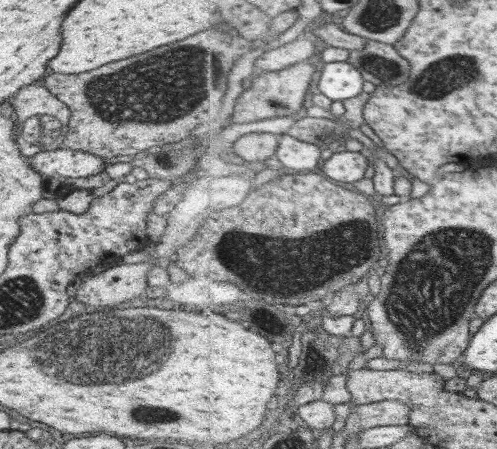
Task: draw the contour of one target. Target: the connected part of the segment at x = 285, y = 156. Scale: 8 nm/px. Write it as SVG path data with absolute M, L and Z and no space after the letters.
M285 133L281 136L280 145L274 157L282 164L282 168L301 173L315 170L319 160L326 155L327 152L321 150L320 146L303 142Z

